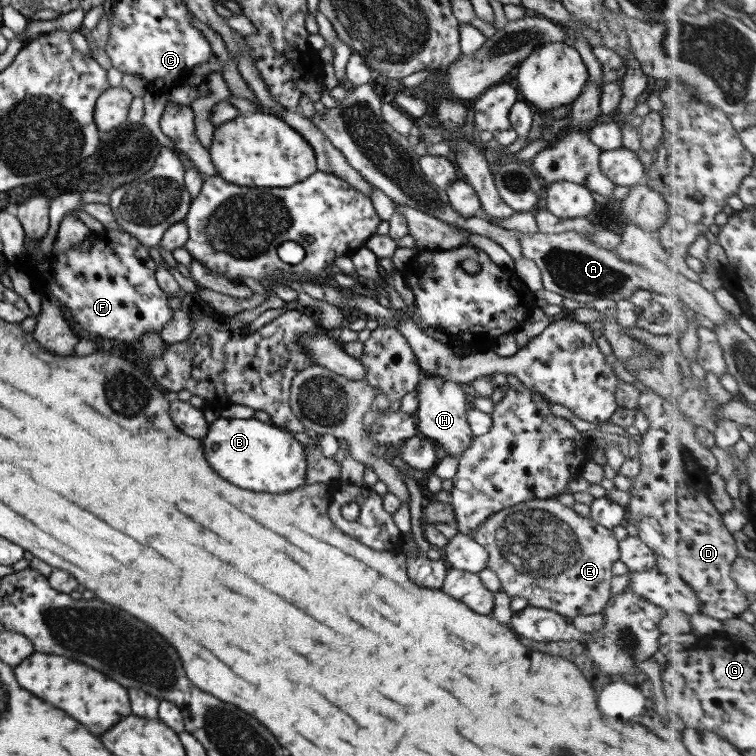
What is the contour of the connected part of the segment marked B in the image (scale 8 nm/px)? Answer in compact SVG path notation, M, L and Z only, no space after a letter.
M218 417L208 425L204 454L210 466L230 484L244 490L285 493L306 484L305 446L274 424L250 419Z

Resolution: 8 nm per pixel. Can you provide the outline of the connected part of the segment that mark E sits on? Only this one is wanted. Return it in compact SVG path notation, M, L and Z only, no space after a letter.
M530 499L500 510L475 530L474 541L488 553L488 566L500 579L500 591L524 598L529 606L557 612L574 618L601 614L611 596L613 564L620 557L619 541L612 529L562 506L558 499Z

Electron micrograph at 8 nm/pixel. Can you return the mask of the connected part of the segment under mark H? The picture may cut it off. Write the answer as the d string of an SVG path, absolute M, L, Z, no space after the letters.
M421 373L415 390L418 392L418 414L416 414L418 424L416 424L416 428L419 435L436 442L438 448L442 450L442 456L462 457L462 452L466 451L466 447L474 439L466 420L468 400L466 400L467 393L464 392L462 383L438 375Z

